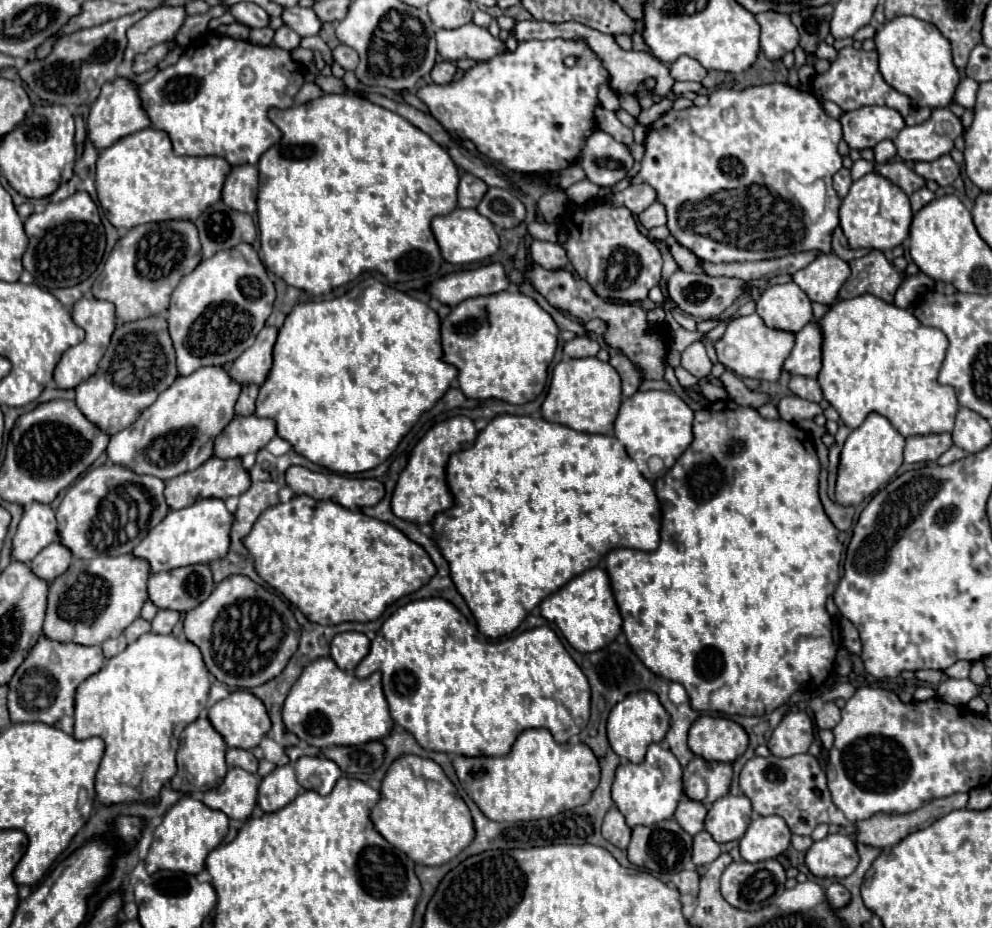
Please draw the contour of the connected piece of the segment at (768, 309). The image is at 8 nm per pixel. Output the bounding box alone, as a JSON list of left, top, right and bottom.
[757,281,813,333]

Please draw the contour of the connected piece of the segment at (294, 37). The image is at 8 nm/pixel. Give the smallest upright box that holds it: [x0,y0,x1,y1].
[273,25,301,51]

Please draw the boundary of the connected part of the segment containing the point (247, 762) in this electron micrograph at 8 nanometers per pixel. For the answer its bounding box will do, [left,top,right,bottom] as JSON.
[227,749,257,773]

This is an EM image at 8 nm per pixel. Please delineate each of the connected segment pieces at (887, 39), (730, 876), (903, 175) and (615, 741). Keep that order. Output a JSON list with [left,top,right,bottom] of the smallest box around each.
[[875,17,959,107],[721,859,785,911],[875,161,925,195],[607,691,669,763]]

